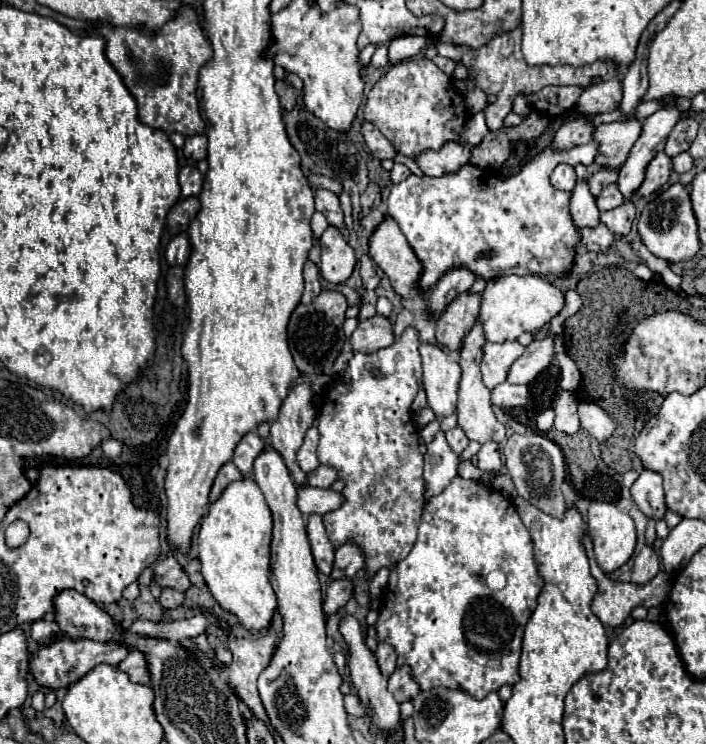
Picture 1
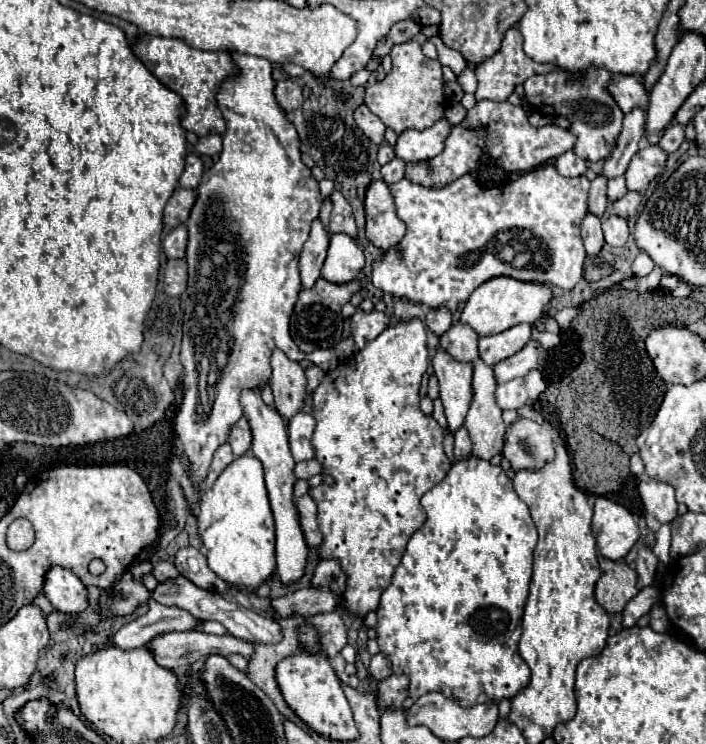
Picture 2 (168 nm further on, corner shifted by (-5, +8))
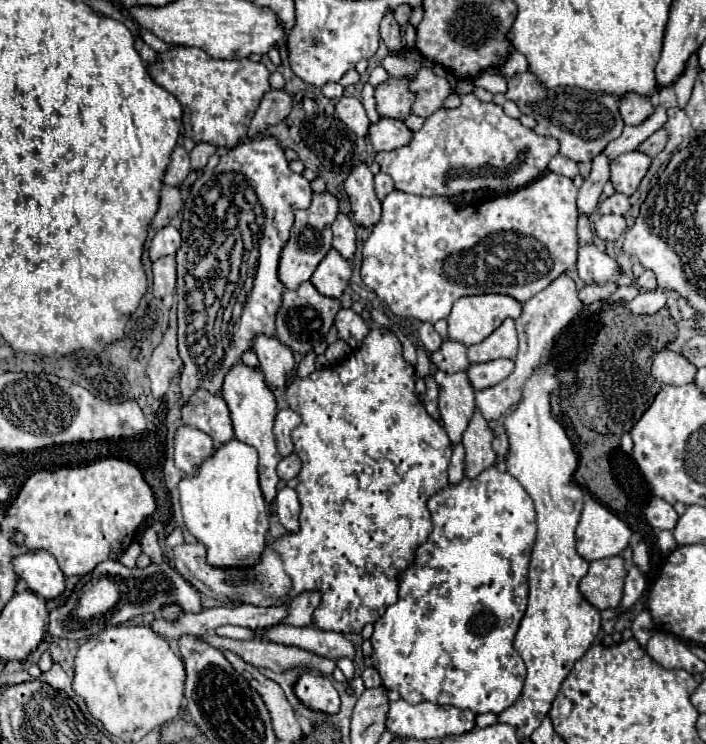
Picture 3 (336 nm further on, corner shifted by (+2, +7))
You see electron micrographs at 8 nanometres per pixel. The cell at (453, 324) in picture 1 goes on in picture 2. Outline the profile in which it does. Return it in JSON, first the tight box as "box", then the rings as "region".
{"box":[439,323,479,363],"region":[[[457,323],[447,333],[441,335],[439,347],[443,351],[447,351],[457,361],[473,363],[479,357],[477,355],[477,341],[479,341],[479,335],[469,325]]]}

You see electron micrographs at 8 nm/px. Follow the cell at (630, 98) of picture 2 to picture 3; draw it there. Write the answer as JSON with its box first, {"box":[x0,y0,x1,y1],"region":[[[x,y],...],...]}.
{"box":[618,92,654,126],"region":[[[634,92],[620,96],[618,102],[620,102],[620,114],[624,118],[624,124],[632,124],[632,126],[640,124],[654,112],[652,100],[648,96],[640,96]]]}

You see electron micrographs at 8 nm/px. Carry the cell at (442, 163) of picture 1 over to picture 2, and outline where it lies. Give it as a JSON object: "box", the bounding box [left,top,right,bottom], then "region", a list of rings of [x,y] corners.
{"box":[393,119,451,161],"region":[[[439,119],[433,127],[425,131],[407,129],[397,137],[397,143],[393,147],[395,157],[403,161],[431,159],[439,155],[439,151],[443,151],[443,139],[447,137],[447,131],[451,131],[451,123],[445,119]]]}

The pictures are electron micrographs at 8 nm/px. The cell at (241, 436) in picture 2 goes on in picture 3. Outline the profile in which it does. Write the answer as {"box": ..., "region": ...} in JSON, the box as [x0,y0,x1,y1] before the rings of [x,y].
{"box":[180,390,234,444],"region":[[[198,390],[190,404],[180,408],[184,424],[198,428],[214,438],[216,444],[226,444],[234,438],[232,420],[226,402],[220,396],[212,396],[206,390]]]}

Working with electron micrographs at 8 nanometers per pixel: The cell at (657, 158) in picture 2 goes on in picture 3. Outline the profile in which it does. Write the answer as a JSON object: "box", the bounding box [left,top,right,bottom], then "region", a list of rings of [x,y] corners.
{"box":[610,150,650,196],"region":[[[640,150],[626,152],[624,156],[618,156],[610,164],[610,180],[616,188],[616,192],[622,192],[626,196],[632,196],[642,178],[646,176],[650,168],[650,156],[644,156]]]}

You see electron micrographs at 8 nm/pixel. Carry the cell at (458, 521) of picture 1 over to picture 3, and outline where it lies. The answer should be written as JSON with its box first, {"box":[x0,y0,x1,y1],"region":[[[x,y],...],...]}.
{"box":[370,466,536,714],"region":[[[490,466],[484,472],[480,472],[476,478],[462,478],[462,482],[448,484],[446,488],[442,488],[440,492],[430,496],[428,510],[432,514],[434,530],[430,532],[428,540],[416,548],[414,562],[400,574],[398,602],[388,606],[384,616],[374,624],[374,634],[370,638],[372,648],[374,648],[372,666],[376,666],[376,658],[378,658],[378,672],[380,672],[382,684],[388,690],[396,690],[410,704],[418,704],[422,700],[428,700],[434,704],[450,704],[450,706],[456,706],[462,710],[472,710],[474,714],[484,714],[484,712],[500,714],[518,700],[522,686],[524,686],[524,680],[526,680],[524,662],[522,662],[520,654],[514,650],[512,640],[514,640],[518,624],[524,616],[526,598],[528,598],[528,560],[530,560],[530,552],[532,552],[534,536],[536,536],[534,504],[516,478],[512,478],[508,472],[500,472],[496,466]]]}

